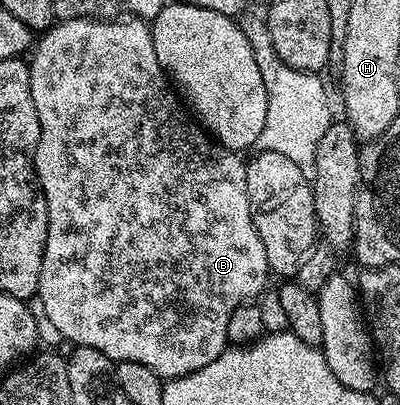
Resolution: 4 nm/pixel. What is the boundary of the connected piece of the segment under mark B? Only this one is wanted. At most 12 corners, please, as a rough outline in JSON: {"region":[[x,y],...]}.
{"region":[[146,20],[30,57],[64,341],[164,381],[267,284]]}

